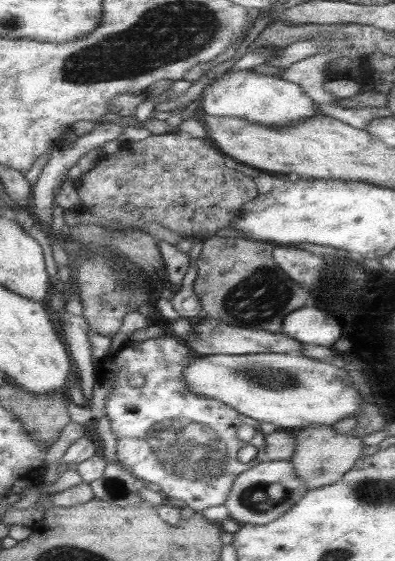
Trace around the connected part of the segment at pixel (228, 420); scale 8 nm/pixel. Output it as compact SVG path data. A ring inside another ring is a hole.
M170 333L144 341L128 341L119 352L102 358L95 369L95 382L112 386L112 391L104 401L103 416L108 419L111 432L114 433L117 463L137 480L158 485L162 496L184 501L188 509L201 513L207 507L222 505L235 477L265 460L265 435L260 432L259 422L244 417L219 401L188 393L183 373L195 356L181 339ZM134 373L140 373L144 378L144 384L139 389L128 384L128 378Z

